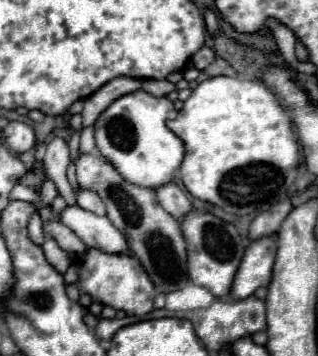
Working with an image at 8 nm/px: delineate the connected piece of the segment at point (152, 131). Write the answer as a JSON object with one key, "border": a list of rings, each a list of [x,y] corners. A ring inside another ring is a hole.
{"border":[[[139,90],[117,98],[95,122],[97,150],[101,152],[119,174],[137,186],[151,186],[157,190],[163,182],[173,182],[177,170],[185,156],[185,146],[179,136],[167,128],[167,120],[173,120],[177,110],[171,100],[153,98],[151,94]]]}

